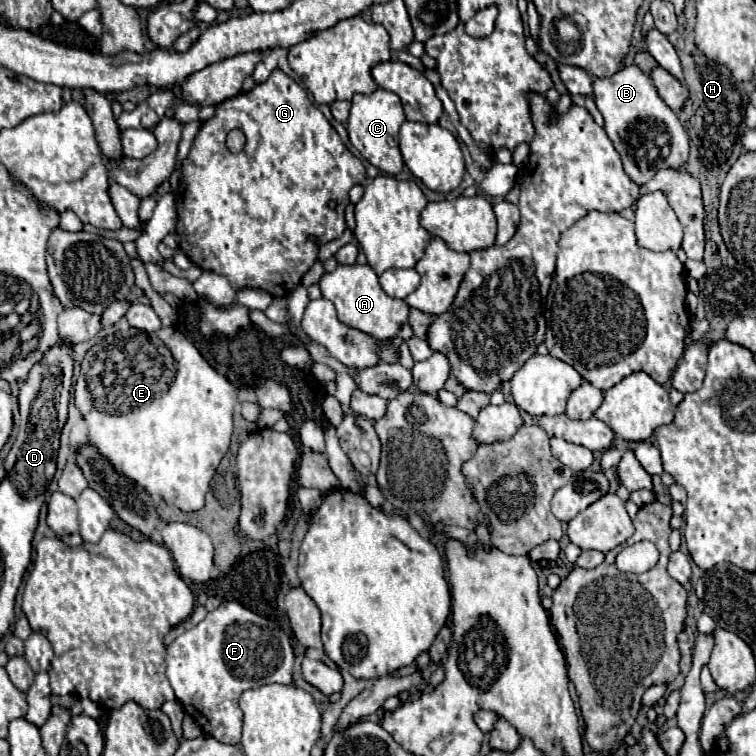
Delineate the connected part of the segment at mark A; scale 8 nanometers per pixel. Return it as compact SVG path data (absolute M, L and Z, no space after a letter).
M338 264L332 272L326 272L318 282L322 296L332 300L336 306L336 312L340 316L340 322L360 328L362 332L368 332L370 336L376 336L378 340L394 338L398 328L408 322L408 304L404 300L390 298L378 284L376 272L368 264Z

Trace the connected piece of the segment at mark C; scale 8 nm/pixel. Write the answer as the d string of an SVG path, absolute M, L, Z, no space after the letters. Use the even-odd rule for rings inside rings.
M378 88L372 94L356 94L352 98L352 108L348 116L348 138L352 146L368 160L372 162L378 170L386 174L398 174L404 168L404 160L400 154L398 134L402 122L406 120L404 108L400 98L394 92Z

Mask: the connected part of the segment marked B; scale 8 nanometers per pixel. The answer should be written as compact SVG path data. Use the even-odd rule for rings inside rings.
M628 64L608 78L594 78L592 94L594 94L596 108L600 110L600 114L604 118L604 130L606 130L608 138L612 140L616 152L620 154L624 170L632 182L636 182L638 186L644 186L650 180L650 176L656 174L660 168L682 168L684 166L684 162L688 158L688 134L686 134L684 126L680 124L676 112L672 108L668 108L668 104L664 104L664 100L660 100L650 76L644 74L636 64ZM638 120L648 120L652 124L660 124L670 134L670 154L664 156L664 162L658 158L652 164L648 164L646 168L640 168L636 156L630 154L630 150L628 150L630 148L630 126Z

